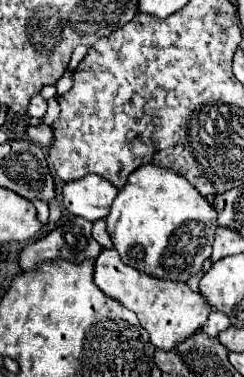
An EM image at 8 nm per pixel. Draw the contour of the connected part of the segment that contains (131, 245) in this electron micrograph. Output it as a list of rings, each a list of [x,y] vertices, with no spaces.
[[[143,165],[129,175],[105,221],[123,263],[171,281],[187,281],[191,273],[201,271],[217,229],[217,213],[207,199],[185,177],[155,165]]]

